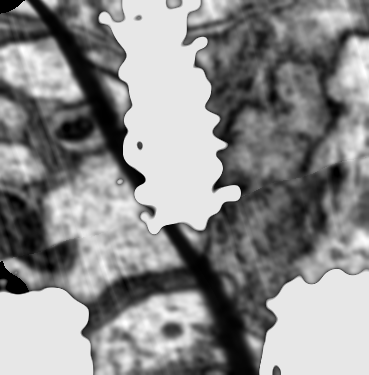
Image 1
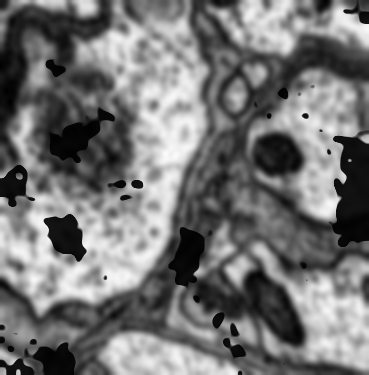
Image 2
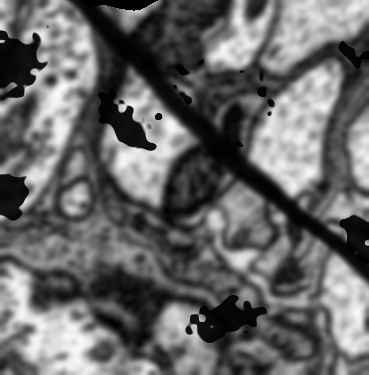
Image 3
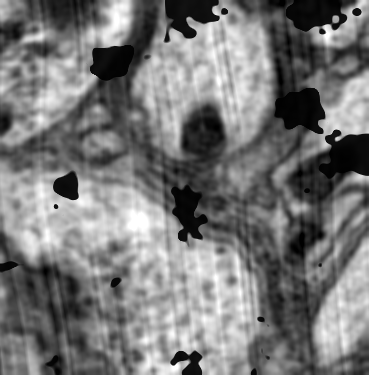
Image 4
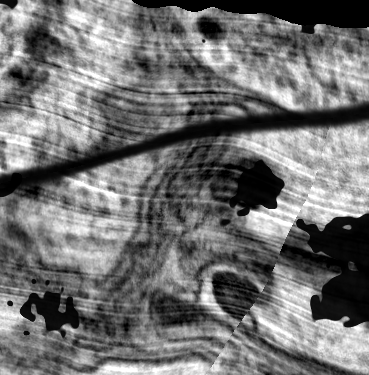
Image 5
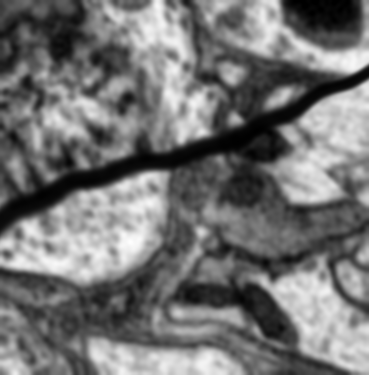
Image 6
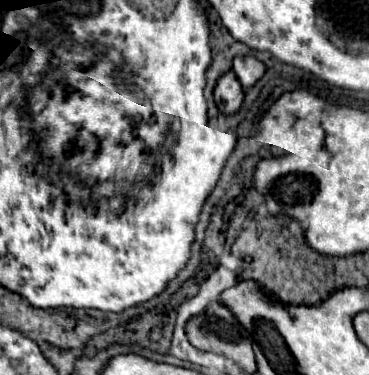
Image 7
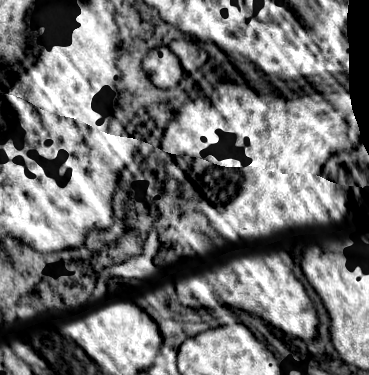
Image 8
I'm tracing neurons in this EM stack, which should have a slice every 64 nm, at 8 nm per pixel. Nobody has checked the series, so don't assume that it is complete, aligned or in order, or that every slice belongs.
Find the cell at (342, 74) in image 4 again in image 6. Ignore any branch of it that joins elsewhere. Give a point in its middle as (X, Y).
(359, 285)

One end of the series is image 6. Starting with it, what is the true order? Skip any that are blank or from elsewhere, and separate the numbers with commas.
6, 7, 2, 4, 8, 5, 3, 1

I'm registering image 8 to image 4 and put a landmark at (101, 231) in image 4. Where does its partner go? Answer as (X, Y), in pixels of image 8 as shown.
(77, 86)

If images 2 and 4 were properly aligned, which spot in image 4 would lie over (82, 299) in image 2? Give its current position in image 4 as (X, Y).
(259, 333)

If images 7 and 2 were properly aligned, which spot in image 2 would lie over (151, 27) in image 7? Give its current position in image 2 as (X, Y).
(151, 38)

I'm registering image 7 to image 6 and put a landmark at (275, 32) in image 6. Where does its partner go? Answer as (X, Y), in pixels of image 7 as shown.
(301, 34)

